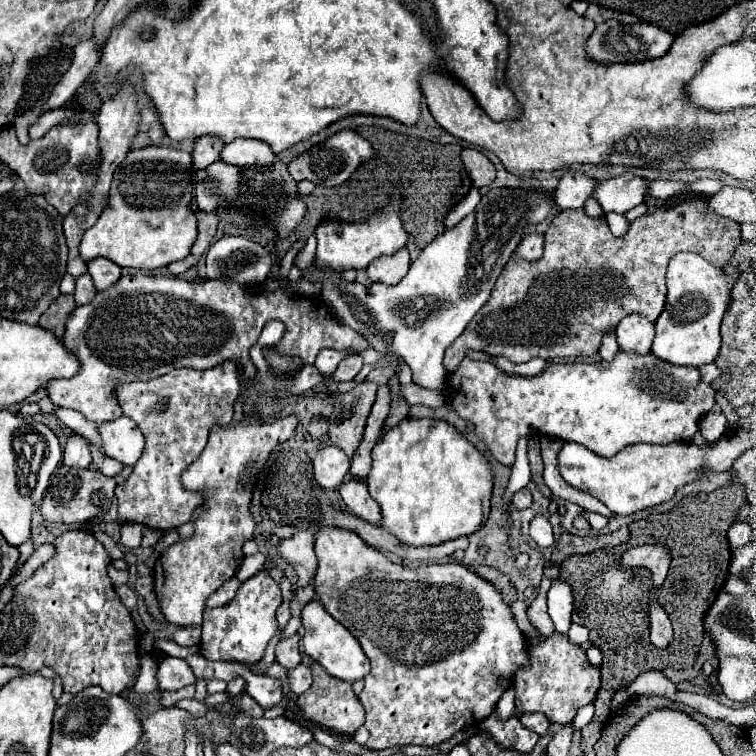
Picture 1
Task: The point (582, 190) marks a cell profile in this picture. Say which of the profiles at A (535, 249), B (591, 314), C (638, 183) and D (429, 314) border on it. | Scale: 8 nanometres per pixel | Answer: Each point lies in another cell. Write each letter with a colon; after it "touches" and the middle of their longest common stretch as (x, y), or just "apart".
A: apart
B: touches (570, 209)
C: touches (595, 189)
D: touches (555, 200)

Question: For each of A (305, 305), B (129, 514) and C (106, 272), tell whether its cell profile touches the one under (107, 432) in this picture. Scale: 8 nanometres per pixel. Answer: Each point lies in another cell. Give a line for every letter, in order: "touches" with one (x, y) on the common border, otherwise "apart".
A: touches (110, 420)
B: touches (140, 431)
C: apart

